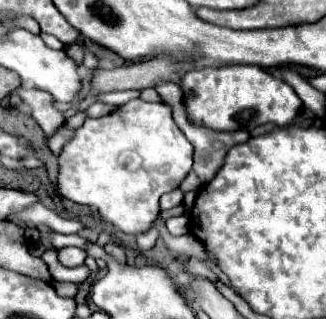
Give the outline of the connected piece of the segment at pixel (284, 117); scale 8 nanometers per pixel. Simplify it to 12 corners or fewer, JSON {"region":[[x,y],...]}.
{"region":[[254,65],[182,77],[190,123],[214,131],[290,125],[302,101]]}

